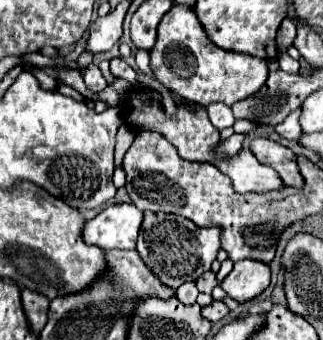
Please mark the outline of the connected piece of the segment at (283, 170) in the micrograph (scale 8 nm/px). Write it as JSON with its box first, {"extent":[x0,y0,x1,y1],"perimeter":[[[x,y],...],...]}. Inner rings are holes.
{"extent":[250,138,304,188],"perimeter":[[[254,138],[250,142],[250,150],[260,164],[274,168],[286,186],[294,186],[294,188],[304,186],[304,180],[296,166],[296,154],[290,148],[272,142],[268,138]]]}

